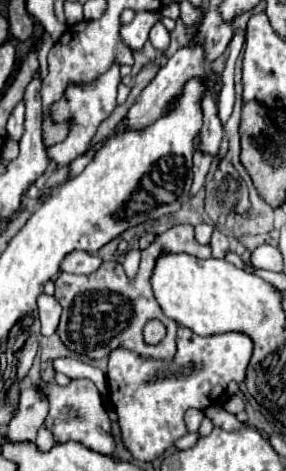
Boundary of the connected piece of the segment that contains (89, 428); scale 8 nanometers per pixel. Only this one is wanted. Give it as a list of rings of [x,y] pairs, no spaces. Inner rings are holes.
[[[73,380],[69,386],[57,386],[57,384],[43,382],[41,388],[43,388],[45,396],[49,396],[49,416],[47,416],[45,424],[49,424],[49,428],[53,428],[55,442],[77,440],[97,452],[105,452],[105,454],[115,452],[115,440],[111,438],[109,414],[105,412],[103,404],[101,404],[101,394],[97,392],[97,388],[91,380]]]

